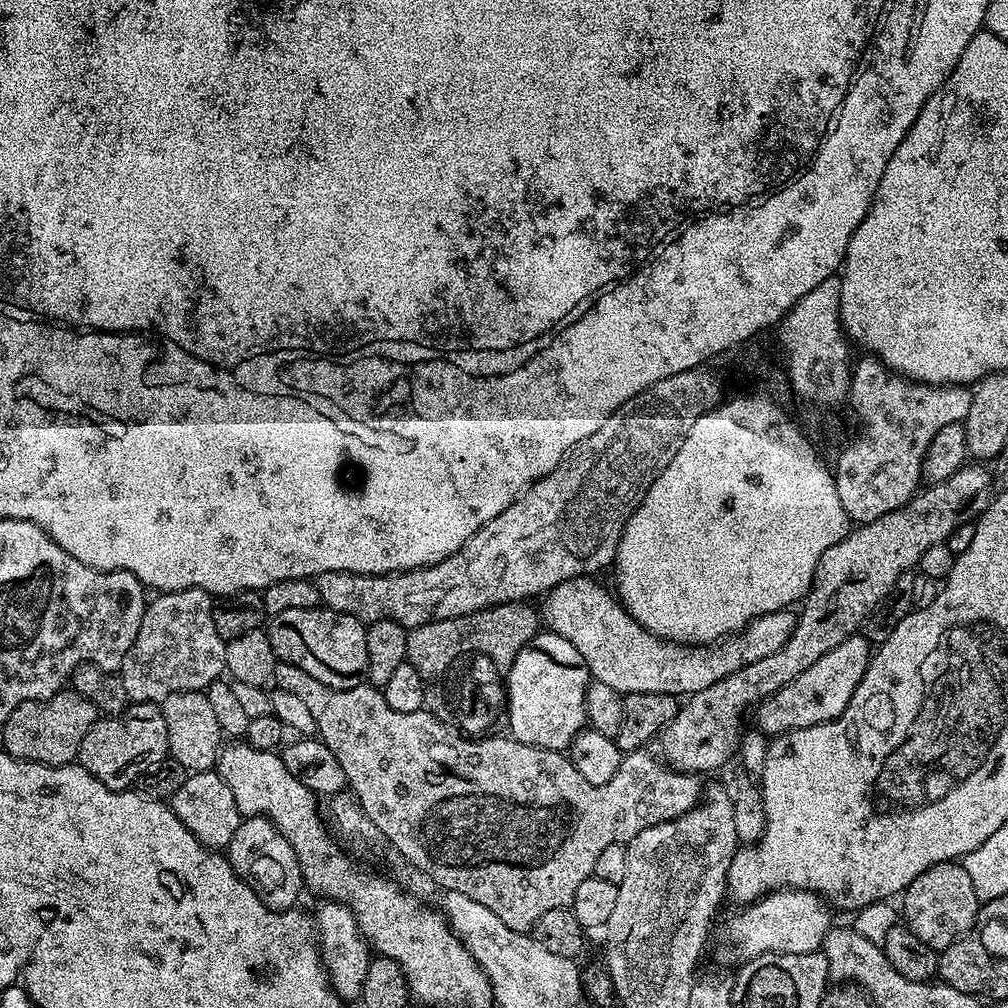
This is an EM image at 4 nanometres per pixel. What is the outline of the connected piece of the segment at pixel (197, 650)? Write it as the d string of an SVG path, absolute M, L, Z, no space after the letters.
M187 588L160 594L145 607L138 638L118 669L129 701L151 704L170 698L170 694L204 692L225 675L226 642L214 626L213 603L211 592Z

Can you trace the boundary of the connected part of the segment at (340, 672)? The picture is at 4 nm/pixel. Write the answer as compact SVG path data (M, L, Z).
M323 606L292 608L273 615L266 631L277 661L298 666L298 670L306 670L310 678L318 678L318 682L338 690L350 690L365 683L368 674L366 625L350 614Z

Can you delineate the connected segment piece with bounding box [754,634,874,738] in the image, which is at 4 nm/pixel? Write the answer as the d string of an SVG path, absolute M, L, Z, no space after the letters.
M863 634L846 638L846 642L838 642L834 650L822 654L814 666L806 666L794 682L786 682L782 690L773 696L761 700L754 709L755 727L771 738L788 732L792 728L818 726L822 722L830 722L846 710L854 690L858 690L858 682L862 682L862 674L866 674L868 663L872 661L873 645L868 643Z

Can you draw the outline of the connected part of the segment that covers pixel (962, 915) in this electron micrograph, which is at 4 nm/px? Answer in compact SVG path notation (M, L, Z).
M960 862L930 866L930 870L918 874L918 878L904 889L903 900L903 923L912 931L914 938L922 938L926 946L937 950L949 948L956 940L968 935L976 927L982 912L982 902L976 896L974 882L970 882L970 874L966 874Z

